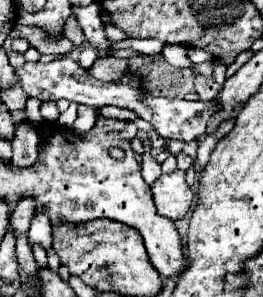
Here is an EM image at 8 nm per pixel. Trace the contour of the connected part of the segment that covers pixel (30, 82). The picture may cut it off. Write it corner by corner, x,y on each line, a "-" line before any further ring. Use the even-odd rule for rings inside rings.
62,57
50,63
24,63
16,71
16,79
24,93
28,97
36,97
40,101
58,101
58,99
68,99
74,103
84,103
90,107
100,107
100,105
116,105
134,111
138,117
150,121
158,135
164,139
182,139
182,141
194,141
204,135
208,115
216,111
216,103
208,101
186,101
186,99
164,99
164,97
152,97
146,91
136,91
134,87
120,85
120,83
102,83
94,79
86,69
82,69
74,59

